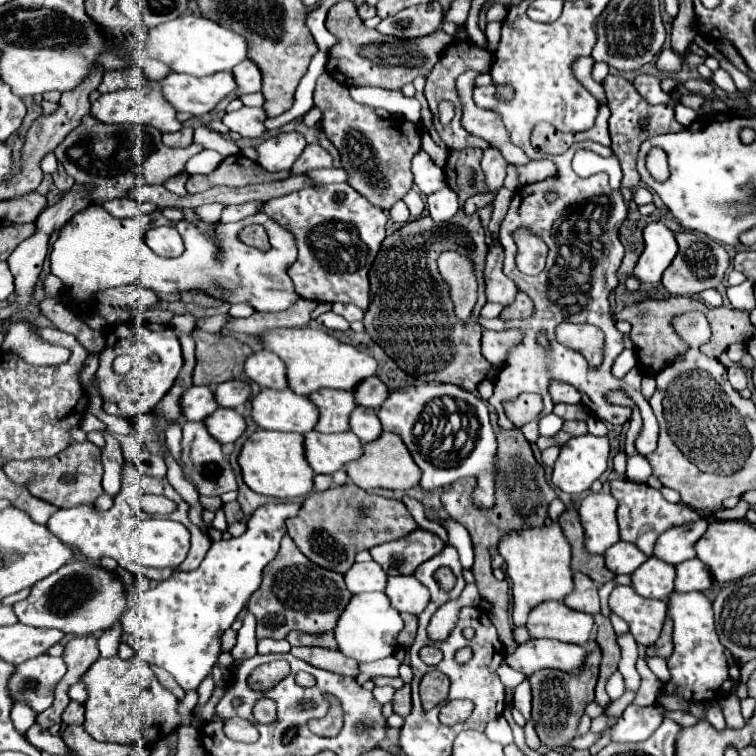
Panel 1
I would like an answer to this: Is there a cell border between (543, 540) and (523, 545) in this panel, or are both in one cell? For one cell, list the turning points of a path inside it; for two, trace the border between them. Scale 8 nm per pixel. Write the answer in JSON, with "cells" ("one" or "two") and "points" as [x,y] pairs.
{"cells":"one","points":[[533,544]]}

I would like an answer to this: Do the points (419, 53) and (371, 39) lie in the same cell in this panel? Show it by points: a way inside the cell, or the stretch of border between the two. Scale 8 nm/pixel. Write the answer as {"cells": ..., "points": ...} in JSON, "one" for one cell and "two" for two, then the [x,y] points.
{"cells":"one","points":[[394,41]]}

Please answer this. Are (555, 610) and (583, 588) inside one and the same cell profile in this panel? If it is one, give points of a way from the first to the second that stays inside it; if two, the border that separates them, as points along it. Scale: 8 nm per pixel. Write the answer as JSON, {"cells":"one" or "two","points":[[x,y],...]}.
{"cells":"two","points":[[563,601],[568,607],[570,607],[570,609],[586,612],[594,616]]}

